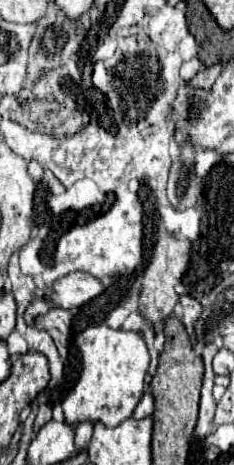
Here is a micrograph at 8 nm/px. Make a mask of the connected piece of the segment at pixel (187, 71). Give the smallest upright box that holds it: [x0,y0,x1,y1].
[181,57,201,81]

